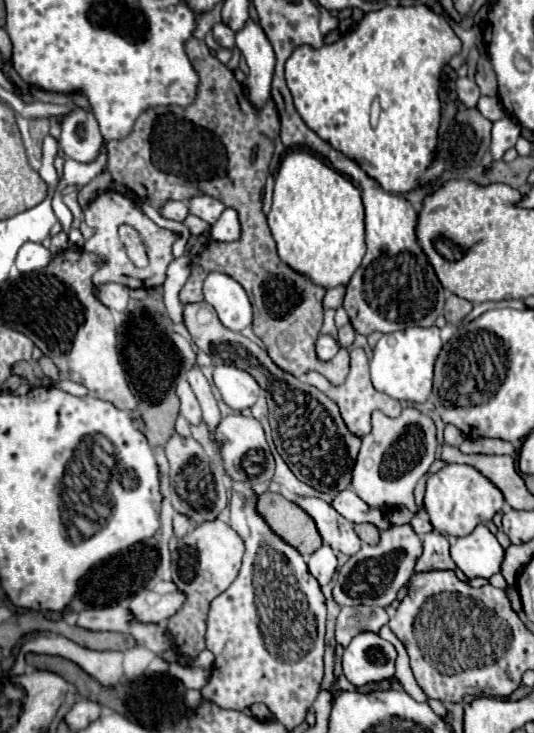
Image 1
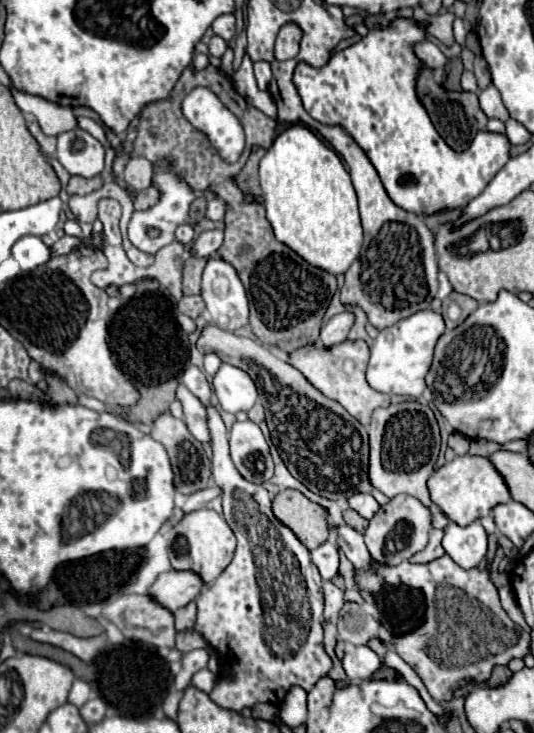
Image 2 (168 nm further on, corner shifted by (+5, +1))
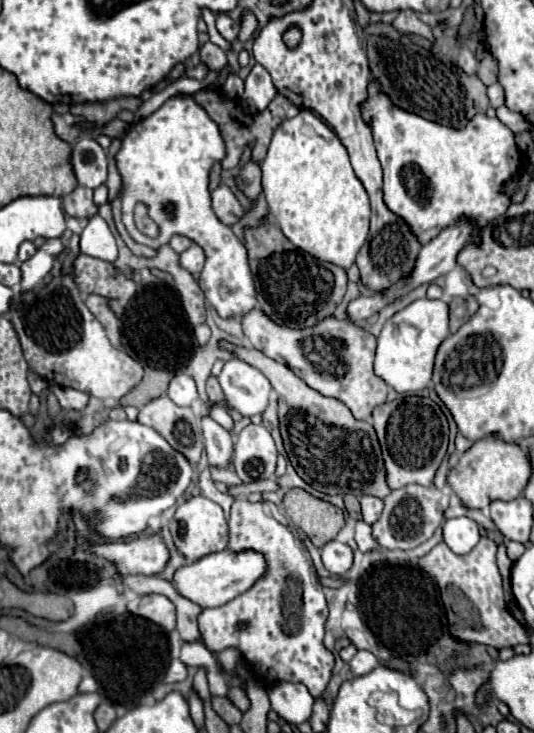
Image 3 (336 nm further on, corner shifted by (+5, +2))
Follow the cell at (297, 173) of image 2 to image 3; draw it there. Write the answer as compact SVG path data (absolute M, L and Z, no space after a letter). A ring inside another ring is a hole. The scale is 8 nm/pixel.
M301 110L295 118L283 120L271 140L265 160L261 162L263 170L263 192L271 216L275 216L281 232L307 254L331 262L341 268L351 268L357 252L365 244L369 232L369 200L363 184L357 180L347 150L343 148L337 134L309 110Z

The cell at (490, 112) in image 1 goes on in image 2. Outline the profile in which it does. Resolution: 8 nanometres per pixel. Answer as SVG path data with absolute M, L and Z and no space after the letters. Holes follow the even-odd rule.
M493 85L479 91L479 103L481 103L481 109L485 111L487 117L497 117L501 121L509 119L509 113L501 101L501 93Z

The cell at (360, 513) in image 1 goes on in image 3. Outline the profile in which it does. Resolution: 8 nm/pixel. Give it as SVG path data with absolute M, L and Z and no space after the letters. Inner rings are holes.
M363 496L359 502L361 502L361 510L363 510L363 520L367 524L373 524L379 518L379 512L383 510L383 502L375 496Z

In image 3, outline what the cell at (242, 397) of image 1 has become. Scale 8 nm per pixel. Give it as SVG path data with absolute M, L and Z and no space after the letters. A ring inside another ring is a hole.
M239 358L227 360L217 380L229 406L233 406L243 416L261 414L273 390L269 380L257 368Z

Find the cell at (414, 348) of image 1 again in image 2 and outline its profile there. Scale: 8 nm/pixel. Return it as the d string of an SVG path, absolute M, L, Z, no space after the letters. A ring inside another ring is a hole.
M423 309L397 321L395 325L381 329L373 347L371 359L367 367L367 383L387 395L405 395L405 397L419 397L425 391L425 375L431 367L433 349L437 339L443 335L445 323L441 313L433 309Z

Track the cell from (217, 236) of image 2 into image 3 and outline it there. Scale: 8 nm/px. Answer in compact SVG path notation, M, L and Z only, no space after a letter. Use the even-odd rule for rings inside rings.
M191 244L185 252L181 252L181 266L187 268L191 274L199 274L201 268L203 268L203 262L205 262L205 252L201 246L197 244Z

